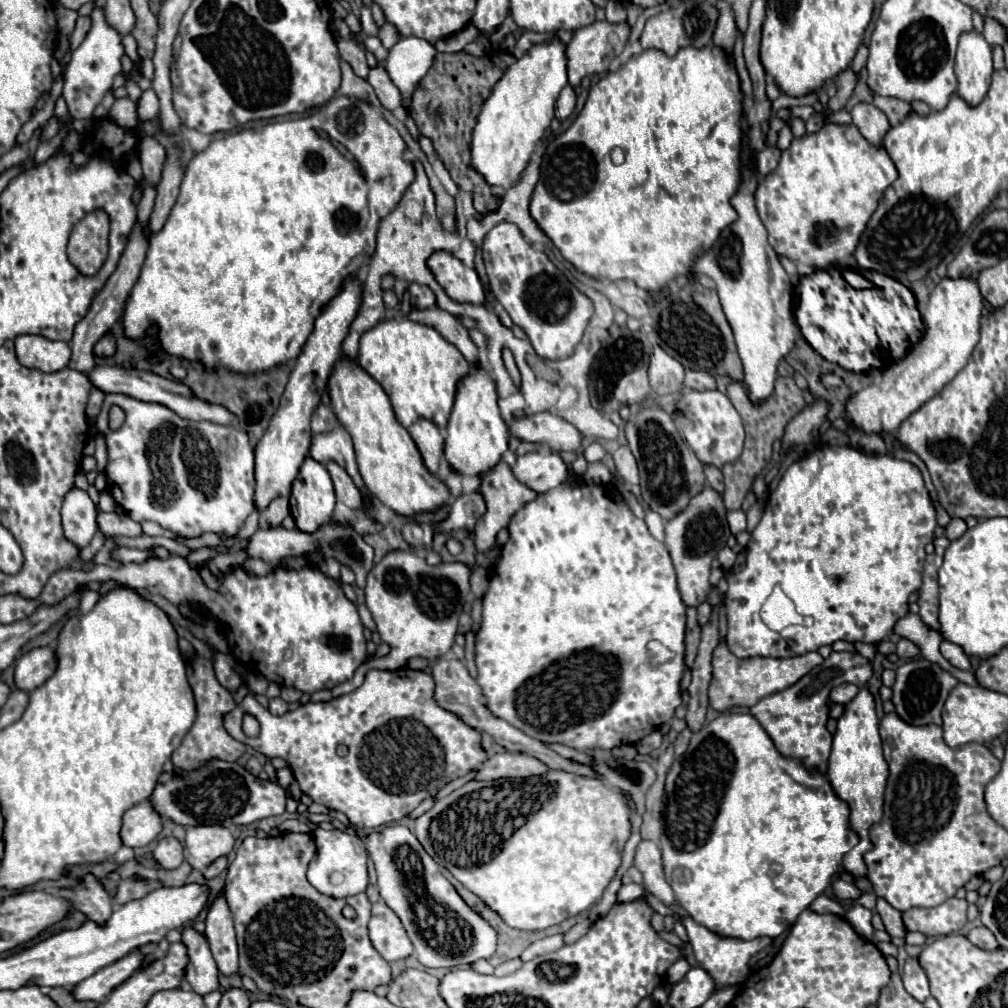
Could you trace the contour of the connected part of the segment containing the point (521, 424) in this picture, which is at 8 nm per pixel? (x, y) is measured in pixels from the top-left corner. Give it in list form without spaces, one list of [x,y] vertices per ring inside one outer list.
[[[536,413],[514,417],[510,423],[510,433],[518,441],[544,443],[552,451],[576,451],[580,447],[580,433],[574,425],[564,421],[554,413]]]

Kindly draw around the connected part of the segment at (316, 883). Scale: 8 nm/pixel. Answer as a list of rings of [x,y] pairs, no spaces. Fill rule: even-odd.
[[[316,829],[314,841],[316,841],[316,857],[308,865],[308,881],[312,887],[316,887],[322,895],[334,899],[358,895],[368,887],[368,867],[366,867],[368,857],[366,857],[366,847],[358,837],[338,829],[334,831]]]

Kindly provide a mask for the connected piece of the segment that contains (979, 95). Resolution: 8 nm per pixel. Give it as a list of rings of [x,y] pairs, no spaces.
[[[974,29],[964,33],[958,43],[954,73],[958,77],[956,93],[970,107],[982,103],[992,81],[992,71],[992,47]]]

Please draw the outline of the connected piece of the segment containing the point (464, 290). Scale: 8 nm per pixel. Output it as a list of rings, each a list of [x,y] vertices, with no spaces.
[[[436,251],[428,259],[428,267],[434,279],[444,287],[444,291],[458,303],[474,303],[484,305],[486,293],[484,285],[476,273],[476,269],[466,267],[452,253]]]

